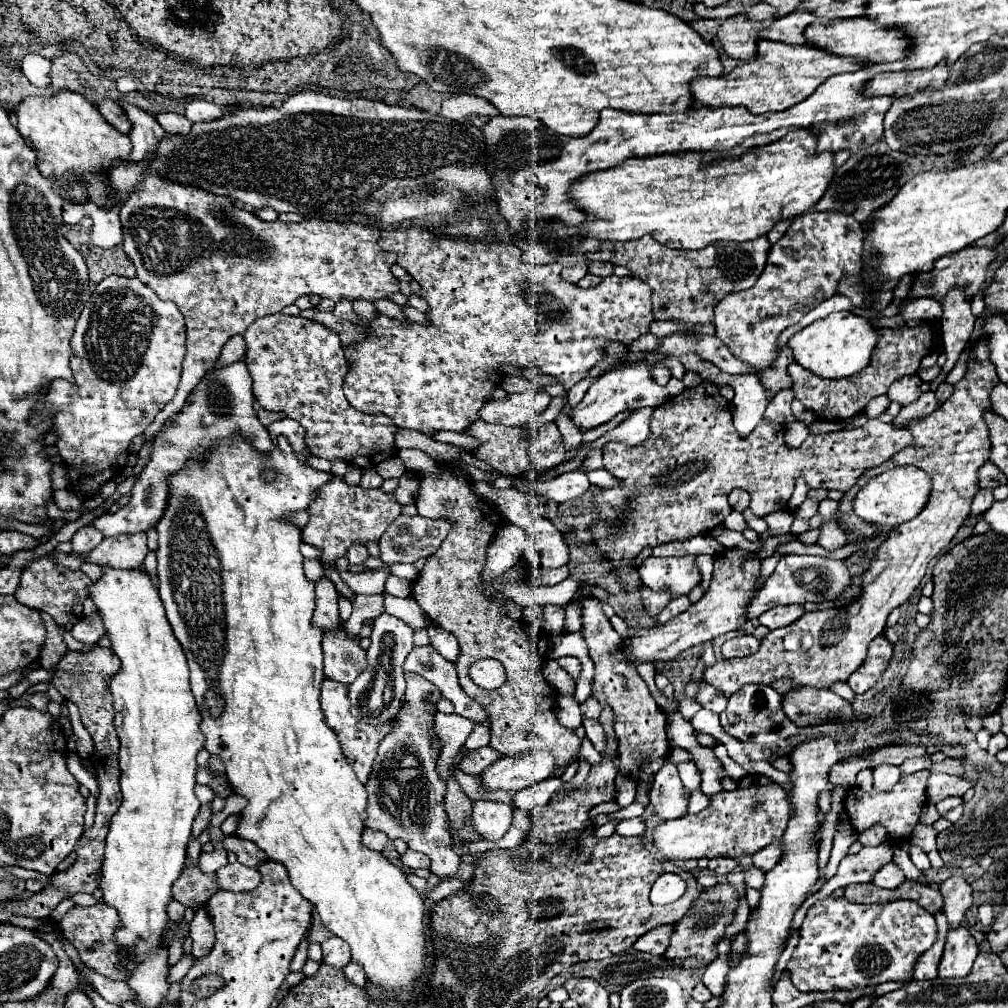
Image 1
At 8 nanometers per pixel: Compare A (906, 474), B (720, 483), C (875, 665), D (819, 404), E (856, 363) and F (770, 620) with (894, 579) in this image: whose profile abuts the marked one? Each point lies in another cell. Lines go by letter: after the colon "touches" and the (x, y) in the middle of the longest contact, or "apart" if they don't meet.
A: touches (928, 498)
B: touches (908, 446)
C: touches (865, 657)
D: apart
E: apart
F: touches (785, 625)

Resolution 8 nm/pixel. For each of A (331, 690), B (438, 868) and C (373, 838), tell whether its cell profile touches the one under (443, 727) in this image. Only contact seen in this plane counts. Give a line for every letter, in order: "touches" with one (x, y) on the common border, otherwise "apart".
A: apart
B: touches (437, 768)
C: apart

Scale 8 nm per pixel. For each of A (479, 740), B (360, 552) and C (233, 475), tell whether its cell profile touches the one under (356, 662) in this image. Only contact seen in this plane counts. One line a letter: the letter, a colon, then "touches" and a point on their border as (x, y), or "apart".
A: apart
B: apart
C: touches (322, 658)

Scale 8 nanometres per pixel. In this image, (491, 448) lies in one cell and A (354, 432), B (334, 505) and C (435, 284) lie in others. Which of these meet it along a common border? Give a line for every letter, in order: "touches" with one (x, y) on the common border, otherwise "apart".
A: apart
B: apart
C: touches (472, 424)

